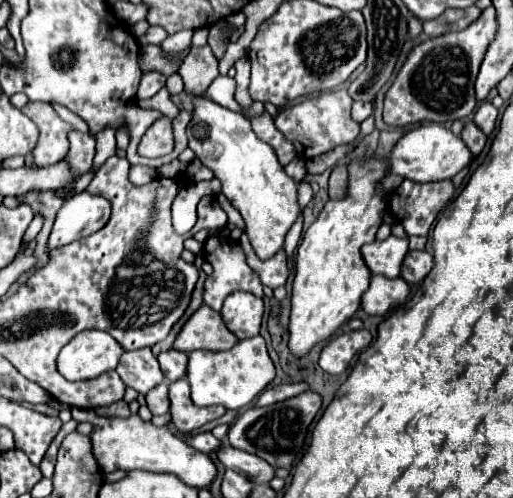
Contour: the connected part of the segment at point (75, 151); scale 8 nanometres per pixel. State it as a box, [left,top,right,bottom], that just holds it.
[65,129,95,175]

